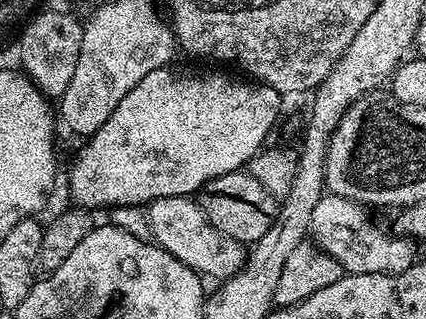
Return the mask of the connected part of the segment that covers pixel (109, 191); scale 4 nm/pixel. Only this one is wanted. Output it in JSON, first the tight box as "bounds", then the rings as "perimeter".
{"bounds":[70,68,284,211],"perimeter":[[[174,68],[157,69],[144,75],[144,79],[140,83],[136,83],[136,87],[132,87],[132,91],[128,91],[128,95],[124,95],[124,99],[120,99],[120,103],[116,103],[112,115],[108,115],[108,119],[104,119],[104,127],[100,127],[95,133],[89,134],[85,138],[86,146],[79,151],[78,158],[75,159],[74,166],[70,169],[70,197],[74,200],[71,202],[77,208],[95,211],[94,209],[106,209],[109,205],[145,207],[156,199],[190,197],[201,191],[212,179],[220,179],[220,175],[237,173],[243,167],[249,166],[250,160],[257,155],[259,149],[267,144],[266,136],[273,131],[274,124],[278,121],[278,108],[284,101],[283,94],[277,93],[272,86],[261,84],[253,79],[237,81],[236,78],[229,77],[226,73],[213,73],[210,69],[204,70],[203,73],[193,73],[190,69]]]}

